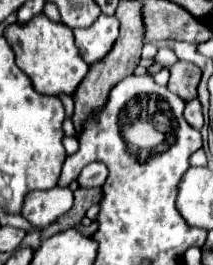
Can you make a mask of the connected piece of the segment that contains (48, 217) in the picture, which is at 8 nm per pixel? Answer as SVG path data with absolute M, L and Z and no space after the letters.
M55 186L49 190L35 190L27 194L27 202L23 206L23 216L33 226L49 226L59 216L69 212L73 206L73 192L63 186Z

